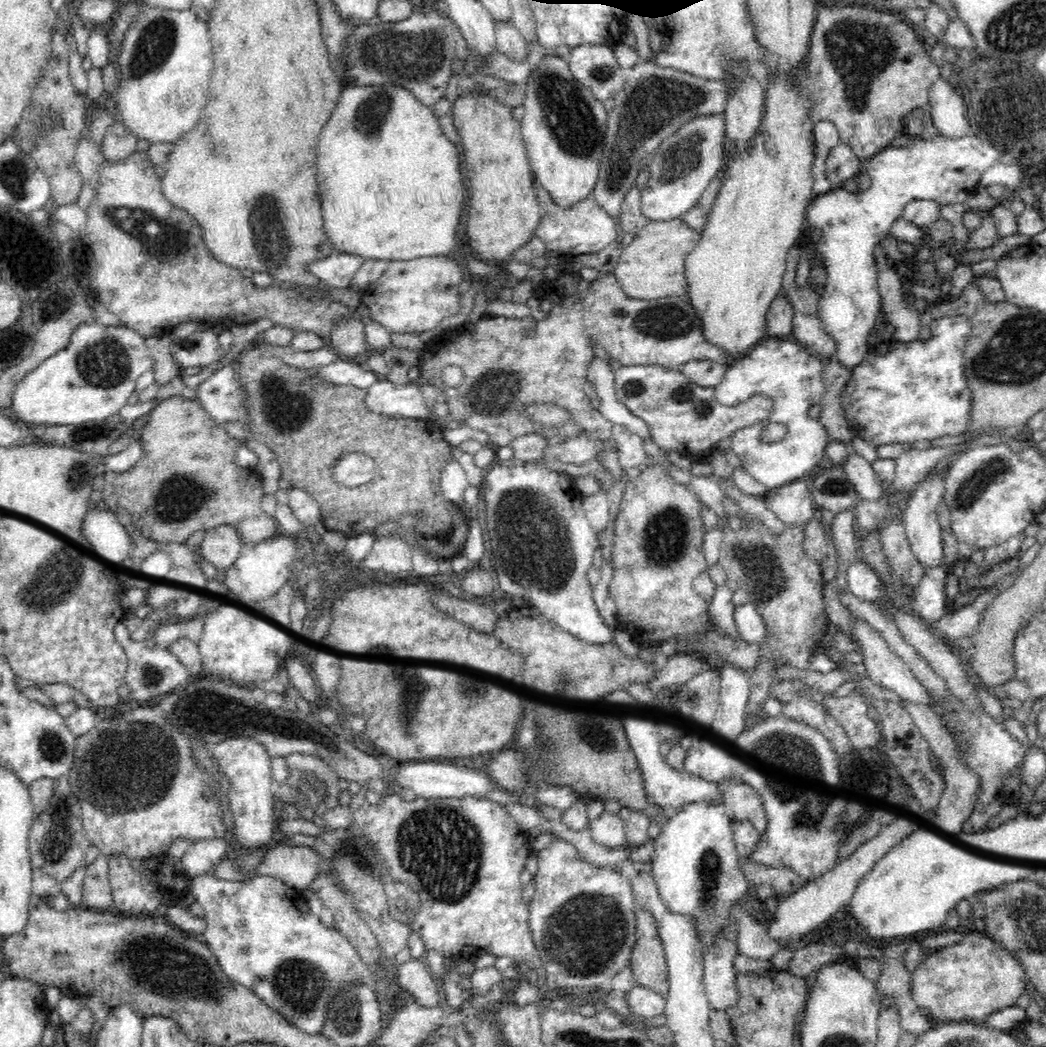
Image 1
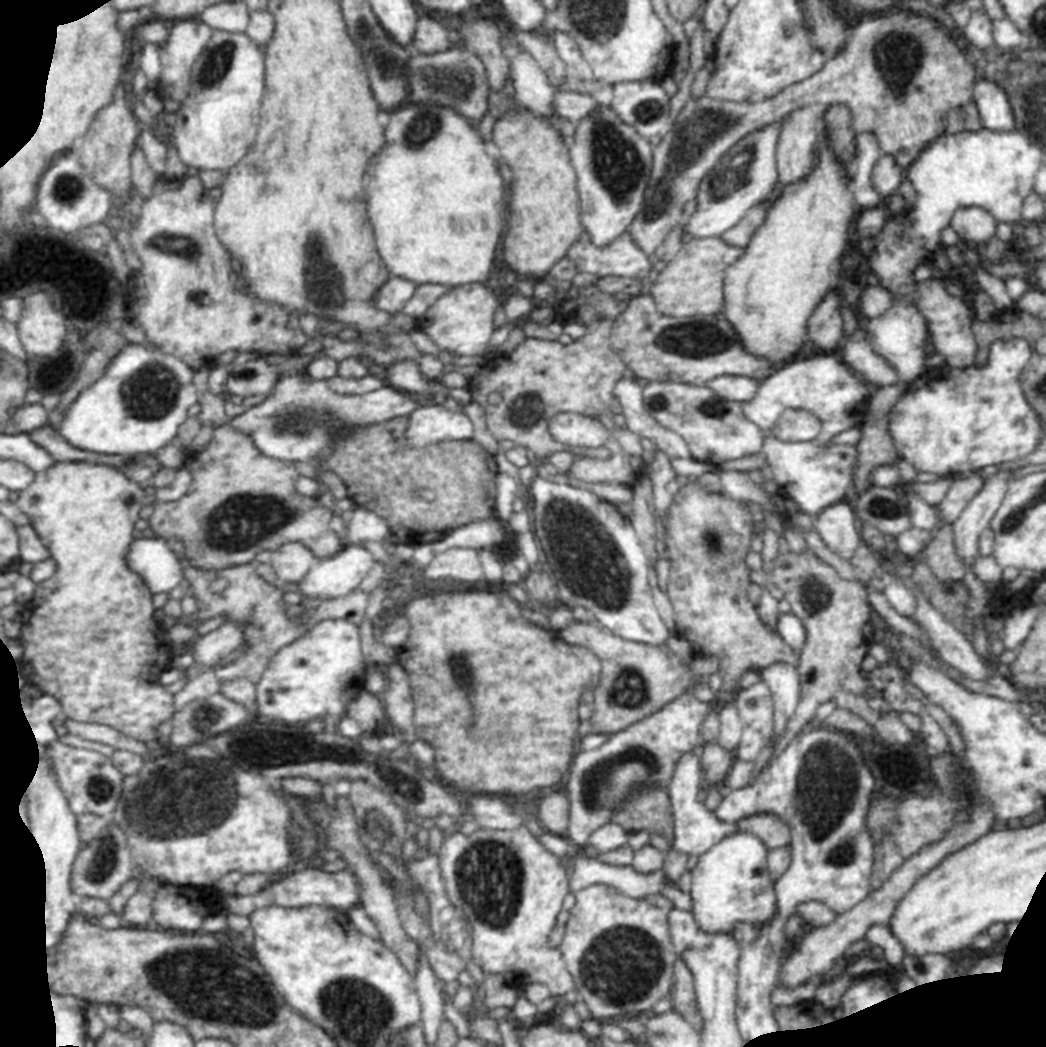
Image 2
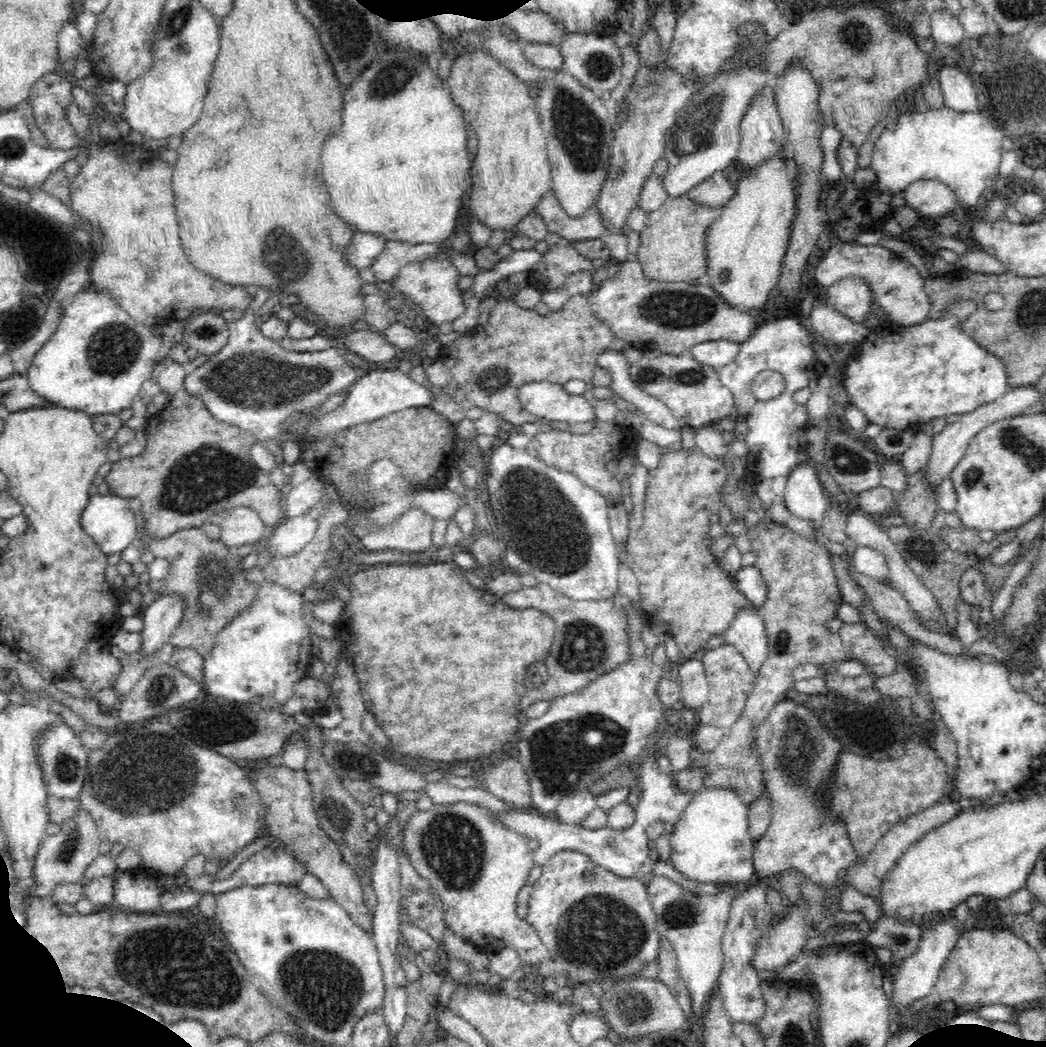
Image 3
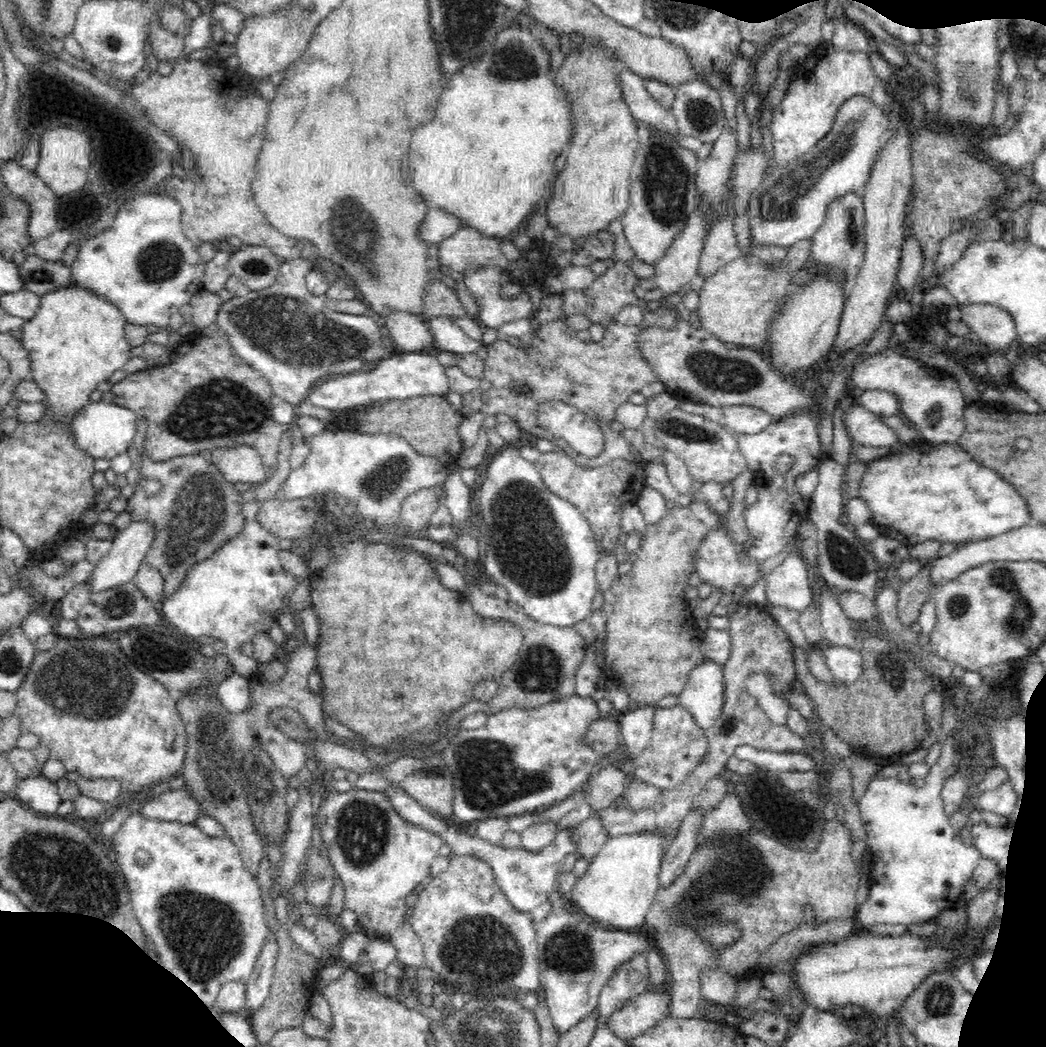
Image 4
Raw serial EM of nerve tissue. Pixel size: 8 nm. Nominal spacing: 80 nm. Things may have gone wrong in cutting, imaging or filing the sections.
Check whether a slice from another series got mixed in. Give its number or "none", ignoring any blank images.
none

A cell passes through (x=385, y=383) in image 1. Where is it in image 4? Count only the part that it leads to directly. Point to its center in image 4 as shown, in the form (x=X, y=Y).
(x=406, y=375)

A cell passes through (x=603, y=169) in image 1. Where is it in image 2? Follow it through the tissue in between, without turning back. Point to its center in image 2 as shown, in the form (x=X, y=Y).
(x=901, y=76)

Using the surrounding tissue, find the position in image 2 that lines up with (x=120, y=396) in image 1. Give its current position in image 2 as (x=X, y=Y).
(x=166, y=425)

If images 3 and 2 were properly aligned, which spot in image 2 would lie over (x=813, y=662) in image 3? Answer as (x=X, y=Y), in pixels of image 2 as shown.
(x=841, y=701)

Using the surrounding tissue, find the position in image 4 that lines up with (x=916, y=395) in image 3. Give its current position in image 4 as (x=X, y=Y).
(x=925, y=511)

